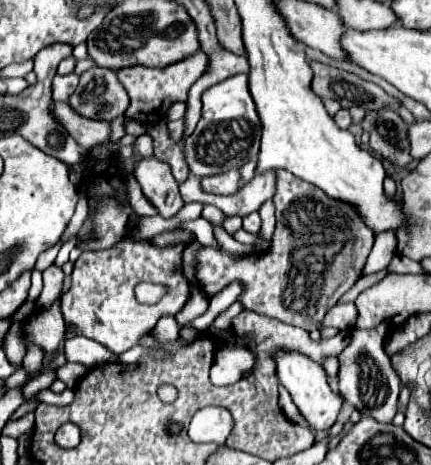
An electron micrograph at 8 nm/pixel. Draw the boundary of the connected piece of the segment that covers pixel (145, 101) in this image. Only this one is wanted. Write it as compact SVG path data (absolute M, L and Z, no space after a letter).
M198 50L192 56L174 62L172 66L164 66L164 68L146 68L146 66L132 66L132 68L124 68L118 70L118 80L122 82L122 86L126 88L128 96L130 96L130 106L126 110L126 116L138 122L160 122L164 120L168 108L174 102L186 102L188 100L188 90L192 88L192 84L204 74L208 66L208 56Z

